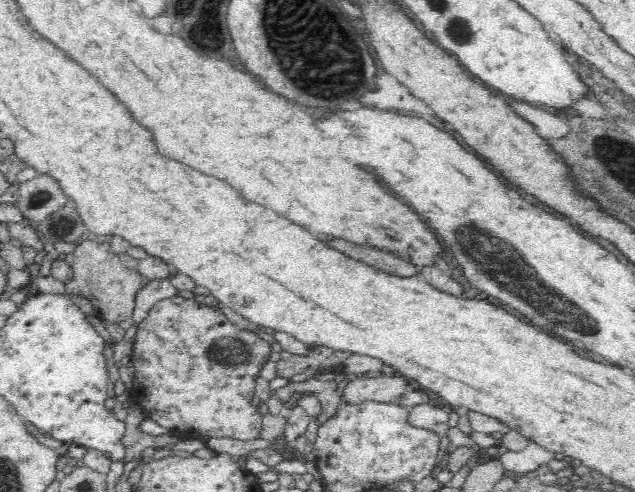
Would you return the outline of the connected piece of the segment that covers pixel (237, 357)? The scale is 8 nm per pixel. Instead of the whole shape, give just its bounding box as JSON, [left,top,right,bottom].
[129,295,269,441]

